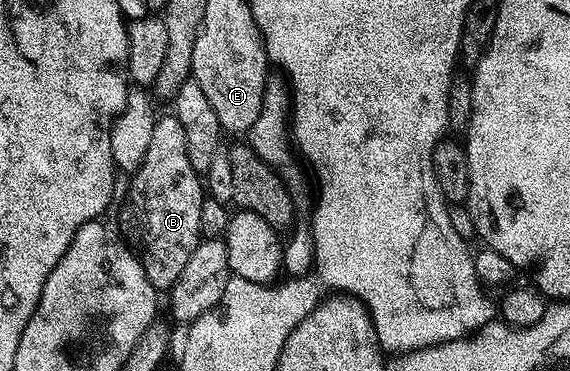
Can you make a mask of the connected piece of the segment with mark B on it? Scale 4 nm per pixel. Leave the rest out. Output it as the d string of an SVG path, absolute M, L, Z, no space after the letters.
M175 116L157 117L146 160L131 175L128 194L119 207L118 225L119 233L142 264L146 280L156 291L171 291L178 276L182 276L182 268L186 268L186 260L190 260L194 248L202 241L200 217L205 197L205 183L186 152L182 124Z

